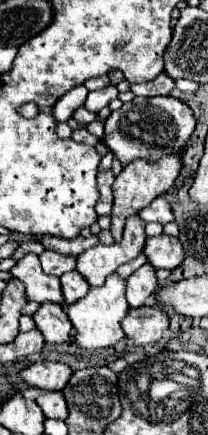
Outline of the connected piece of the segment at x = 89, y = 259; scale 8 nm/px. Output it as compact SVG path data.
M131 216L131 220L125 222L121 242L115 242L111 246L97 244L77 256L77 272L89 282L91 288L101 286L105 278L117 270L117 266L141 254L147 238L143 232L143 224L145 222L139 216Z

